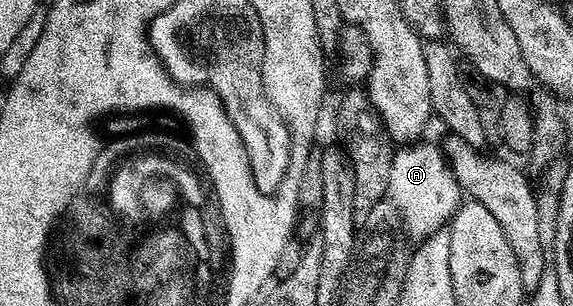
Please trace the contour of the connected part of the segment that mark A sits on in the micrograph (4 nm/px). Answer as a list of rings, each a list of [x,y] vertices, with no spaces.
[[[413,144],[395,154],[390,167],[388,197],[400,215],[400,224],[413,242],[425,241],[451,222],[462,204],[462,190],[452,173],[441,146]]]

